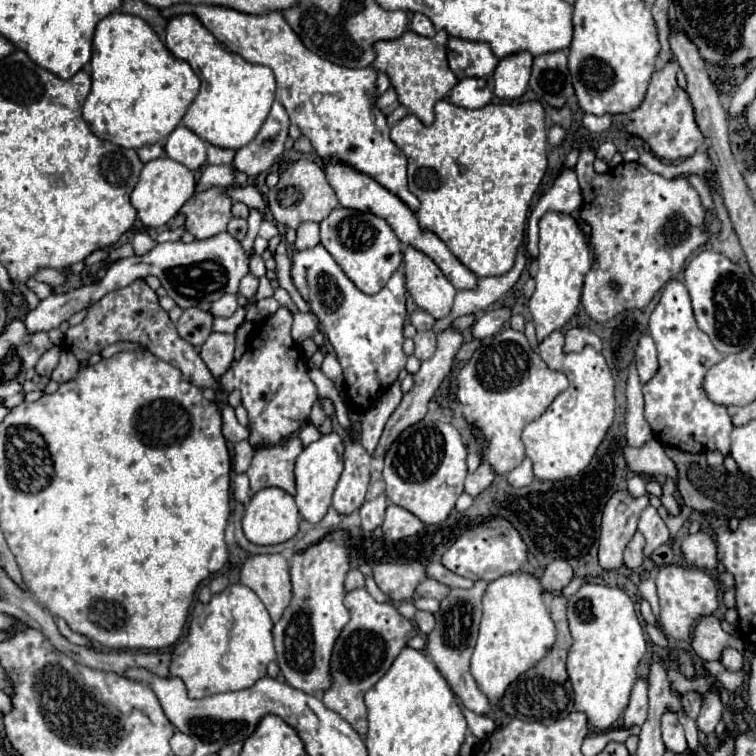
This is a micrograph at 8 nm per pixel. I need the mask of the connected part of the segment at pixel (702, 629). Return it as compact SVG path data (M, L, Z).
M704 616L696 622L694 634L692 634L692 650L702 660L720 660L720 654L726 646L742 650L742 640L726 634L720 628L720 622L716 616Z

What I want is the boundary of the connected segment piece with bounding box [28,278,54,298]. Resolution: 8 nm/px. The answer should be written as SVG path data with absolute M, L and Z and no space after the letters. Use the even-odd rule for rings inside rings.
M32 278L32 282L28 282L28 288L30 288L30 290L34 290L38 298L46 298L46 296L54 294L54 290L52 290L52 286L50 286L50 284L38 282L38 280L34 280L34 278Z

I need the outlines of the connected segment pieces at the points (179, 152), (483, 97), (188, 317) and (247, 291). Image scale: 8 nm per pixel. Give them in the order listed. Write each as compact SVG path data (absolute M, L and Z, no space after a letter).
M184 124L176 126L176 130L166 140L166 156L184 164L190 170L198 170L206 164L206 142L188 130Z
M464 78L452 88L448 100L462 108L482 108L492 100L492 90L482 78Z
M192 306L192 308L184 310L176 328L178 328L178 334L186 342L190 342L194 346L202 346L206 342L206 338L212 334L212 322L214 322L212 312Z
M246 274L242 278L242 282L240 282L240 294L246 296L246 298L250 298L250 296L254 296L256 288L258 288L258 278L252 276L252 274Z

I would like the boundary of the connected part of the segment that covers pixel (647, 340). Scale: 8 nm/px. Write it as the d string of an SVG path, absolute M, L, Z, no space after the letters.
M648 334L640 338L640 344L636 348L636 370L638 370L638 378L642 384L648 382L648 378L652 378L658 370L656 346Z

